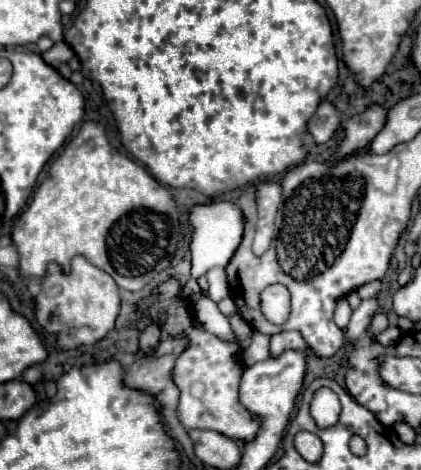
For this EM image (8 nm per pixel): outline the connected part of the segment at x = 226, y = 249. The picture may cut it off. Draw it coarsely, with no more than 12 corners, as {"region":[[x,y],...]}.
{"region":[[233,201],[193,205],[191,279],[183,295],[201,297],[197,279],[235,255],[245,215]]}

